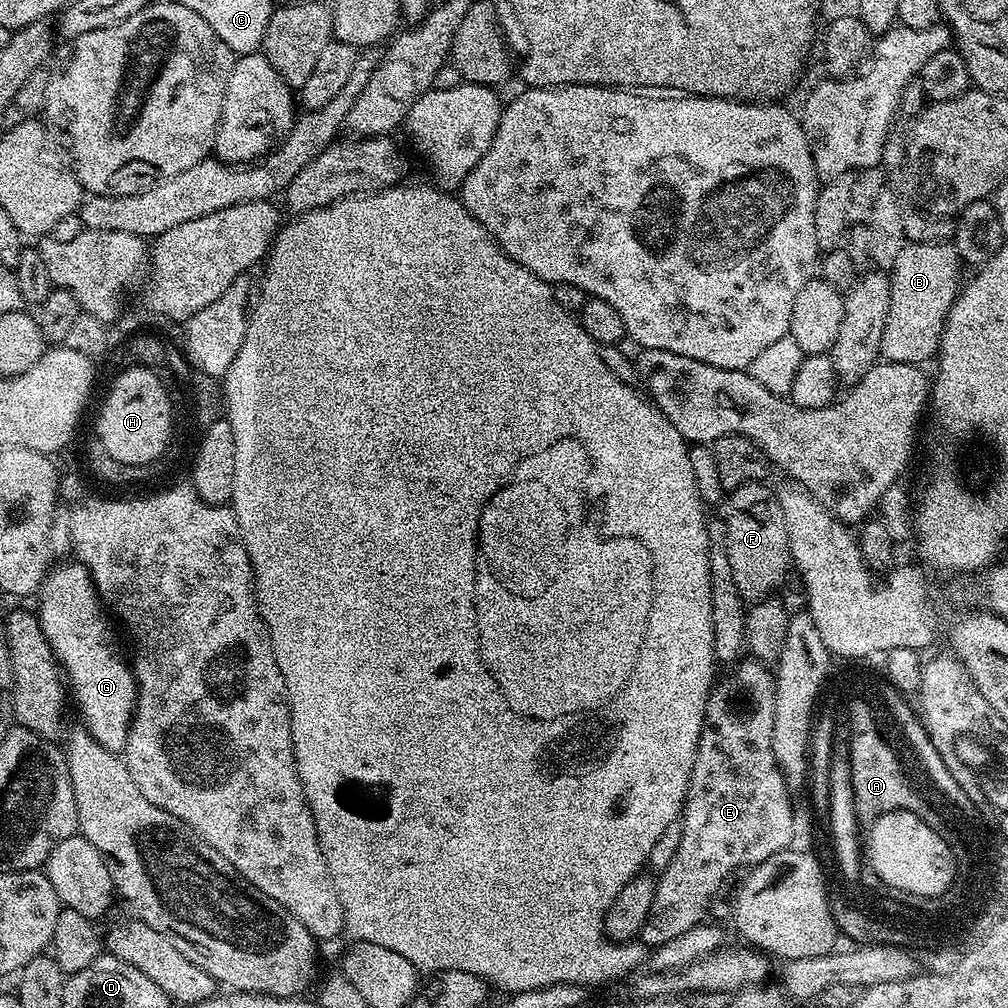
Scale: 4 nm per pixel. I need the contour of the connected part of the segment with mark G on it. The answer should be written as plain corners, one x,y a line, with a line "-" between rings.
68,562
57,563
60,565
57,568
55,565
40,585
40,625
66,677
71,699
72,696
76,699
76,708
84,719
83,727
99,744
120,754
136,712
136,673
131,663
120,657
120,648
104,617
96,582
88,569
79,562
64,563

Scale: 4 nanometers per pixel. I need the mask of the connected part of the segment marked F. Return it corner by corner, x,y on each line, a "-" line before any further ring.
757,482
755,484
743,484
737,488
731,489
726,496
726,505
728,504
728,513
722,516
722,521
725,526
724,539
726,541
726,549
729,554
730,567
734,572
734,581
735,585
738,586
738,592
741,595
741,598
745,602
755,602
759,600
764,600
768,597
771,597
776,587
783,582
784,579
788,576
788,568
790,572
790,565
792,564
792,551
788,548
788,535
786,534
786,522
784,521
784,515
782,514
782,506
778,502
776,497
776,492
773,489
768,489
769,485
764,482

